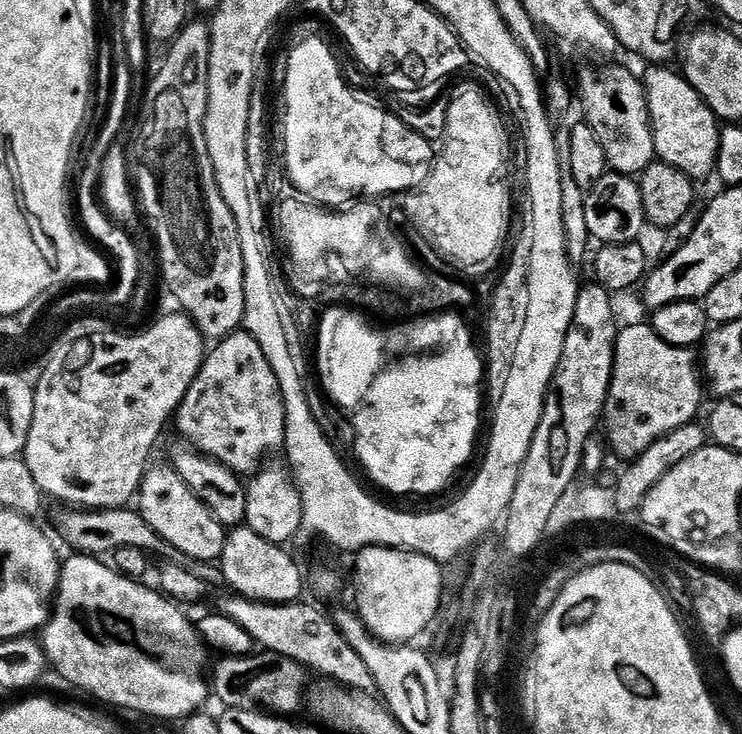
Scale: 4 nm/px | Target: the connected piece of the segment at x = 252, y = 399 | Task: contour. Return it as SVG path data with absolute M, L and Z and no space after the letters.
M243 330L232 332L213 348L216 349L205 355L200 373L175 414L174 424L180 427L186 439L192 440L191 447L195 451L225 464L237 476L248 478L261 471L260 463L267 458L268 452L279 453L283 449L286 410L282 390L278 378L274 378L274 370L270 370L270 362L266 362L266 354L262 354L262 346L254 342L250 333Z

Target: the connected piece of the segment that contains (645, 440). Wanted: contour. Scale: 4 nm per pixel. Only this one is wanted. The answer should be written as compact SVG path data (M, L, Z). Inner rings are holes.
M648 322L617 331L614 370L602 417L603 427L608 427L606 440L612 452L627 458L641 456L658 438L699 417L696 415L704 400L705 385L697 357L695 360L692 355L693 349L679 348L658 338Z

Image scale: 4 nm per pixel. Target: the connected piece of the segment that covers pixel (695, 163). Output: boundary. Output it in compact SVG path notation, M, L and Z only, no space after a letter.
M668 66L649 67L648 73L643 73L644 90L648 93L648 119L654 134L656 155L663 163L674 166L678 170L691 176L693 181L700 182L703 176L712 176L716 171L716 159L719 154L719 140L721 125L710 110L708 103L699 96L685 80L679 71L671 72Z

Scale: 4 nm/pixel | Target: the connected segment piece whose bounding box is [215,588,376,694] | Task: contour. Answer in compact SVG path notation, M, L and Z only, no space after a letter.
M222 588L216 596L215 611L242 626L259 647L262 645L279 657L295 660L301 667L312 669L341 687L373 693L376 689L373 674L358 652L346 642L329 617L327 619L316 607L304 603L258 603Z

